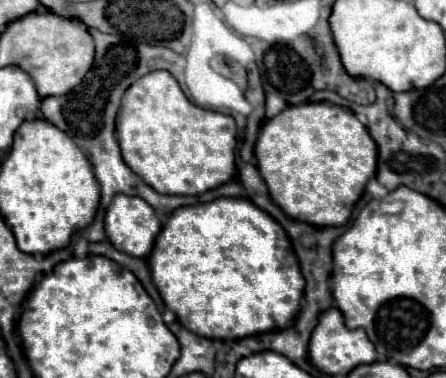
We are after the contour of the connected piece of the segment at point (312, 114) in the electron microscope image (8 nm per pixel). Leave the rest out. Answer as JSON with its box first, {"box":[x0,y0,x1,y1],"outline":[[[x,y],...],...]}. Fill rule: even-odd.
{"box":[255,103,377,227],"outline":[[[307,103],[299,107],[287,107],[275,119],[263,123],[255,145],[255,157],[259,173],[269,187],[271,199],[289,217],[317,227],[329,227],[347,223],[353,205],[365,189],[365,183],[375,175],[377,145],[367,133],[365,125],[361,125],[349,109],[329,103]]]}

